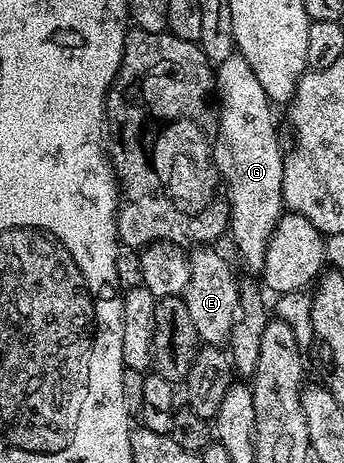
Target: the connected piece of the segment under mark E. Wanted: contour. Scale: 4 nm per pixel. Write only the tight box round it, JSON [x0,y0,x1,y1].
[183,246,239,346]

